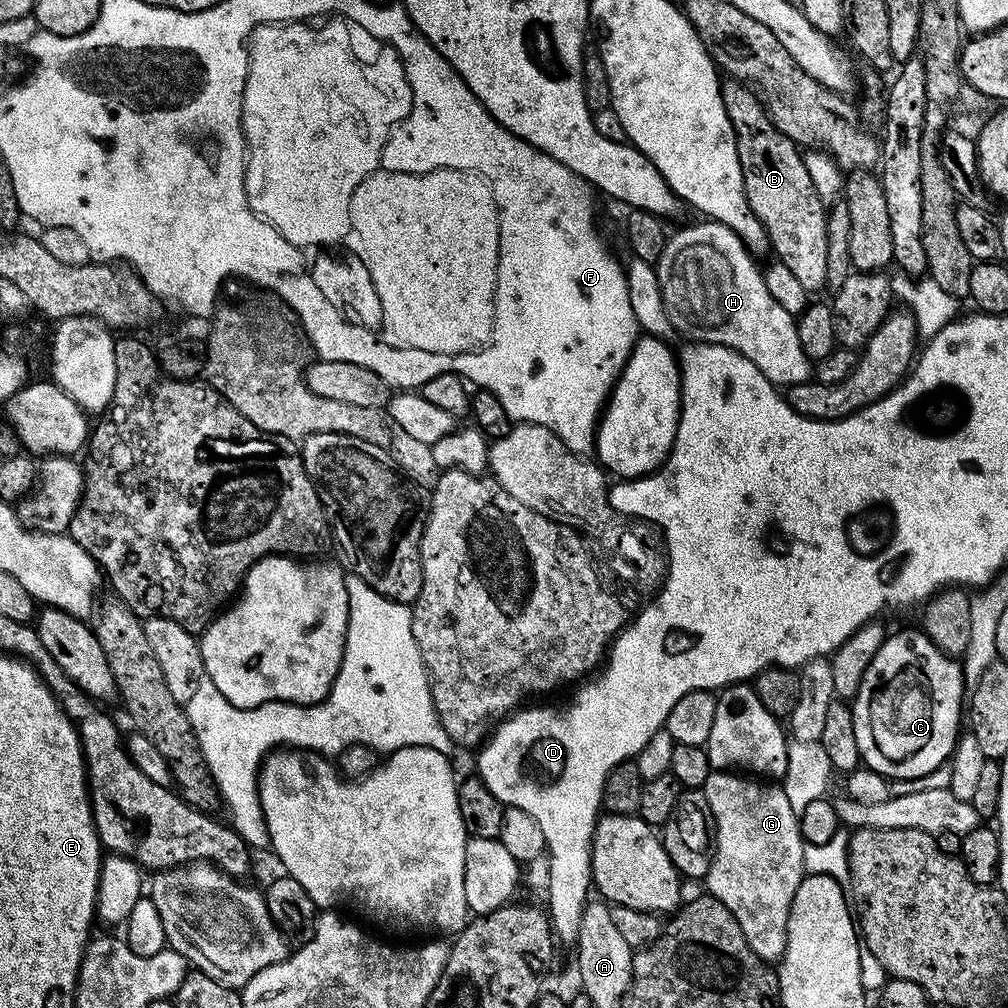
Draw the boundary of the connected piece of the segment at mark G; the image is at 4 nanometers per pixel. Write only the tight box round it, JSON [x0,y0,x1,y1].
[702,770,806,962]

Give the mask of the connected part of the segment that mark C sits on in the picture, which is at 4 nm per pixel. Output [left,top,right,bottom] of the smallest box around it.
[851,630,966,780]

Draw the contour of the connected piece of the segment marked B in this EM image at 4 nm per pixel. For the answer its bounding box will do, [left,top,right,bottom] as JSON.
[720,79,827,294]

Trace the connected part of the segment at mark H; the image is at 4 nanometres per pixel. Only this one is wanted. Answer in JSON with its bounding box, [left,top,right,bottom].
[654,222,814,386]

